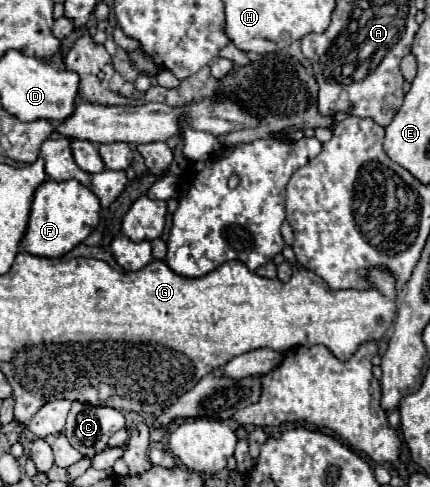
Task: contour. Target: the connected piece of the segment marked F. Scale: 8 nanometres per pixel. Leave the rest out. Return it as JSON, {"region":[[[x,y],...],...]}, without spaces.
{"region":[[[47,179],[45,183],[41,183],[33,195],[33,203],[31,203],[31,211],[29,211],[29,223],[27,223],[27,231],[21,239],[21,247],[37,257],[61,257],[65,253],[69,253],[73,247],[77,247],[99,223],[99,199],[91,193],[89,187],[83,187],[79,181],[53,181]]]}

